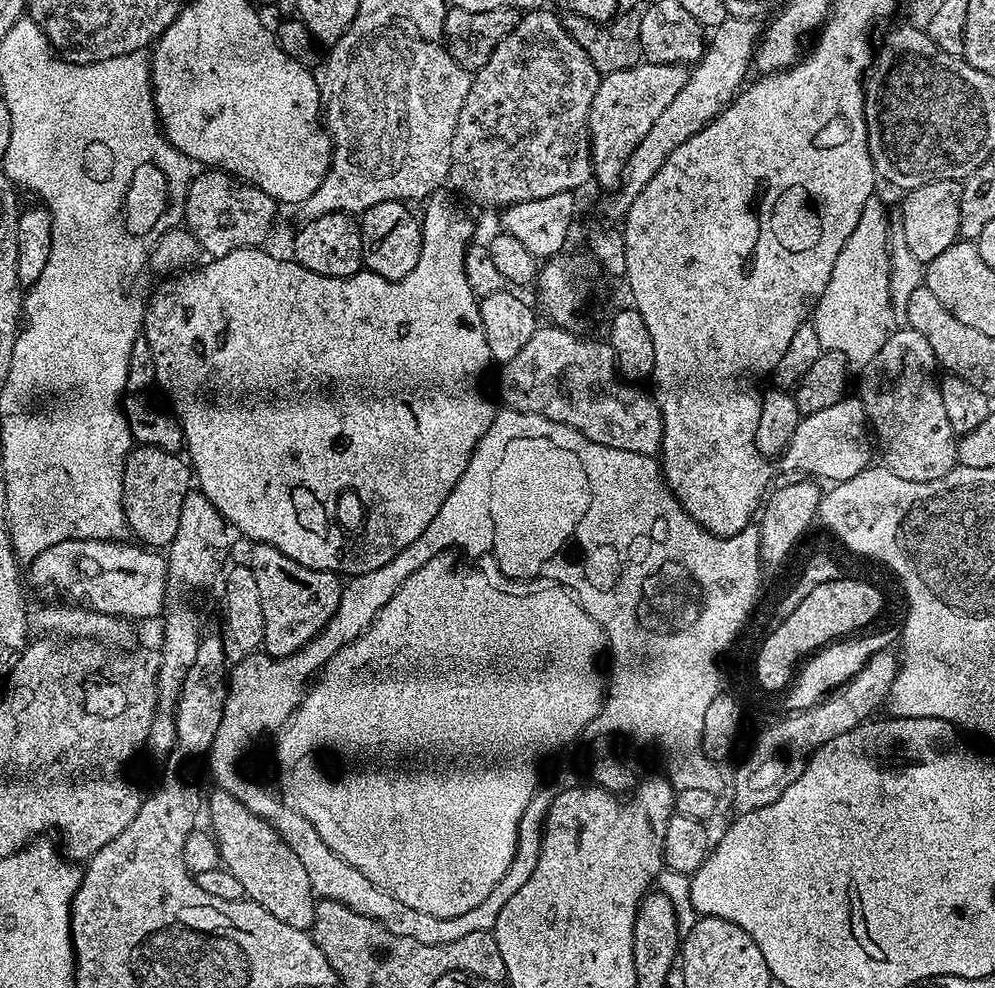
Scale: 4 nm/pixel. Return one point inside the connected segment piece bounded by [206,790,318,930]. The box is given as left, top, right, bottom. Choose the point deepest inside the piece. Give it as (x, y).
(272, 876)

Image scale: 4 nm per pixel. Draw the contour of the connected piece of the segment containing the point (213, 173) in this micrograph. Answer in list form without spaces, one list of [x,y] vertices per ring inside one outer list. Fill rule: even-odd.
[[[200,170],[193,175],[192,182],[188,186],[188,196],[184,199],[184,220],[188,231],[194,233],[196,241],[201,249],[209,257],[225,256],[234,250],[243,248],[259,248],[265,242],[264,239],[272,232],[272,223],[276,220],[277,201],[270,198],[262,190],[258,190],[252,184],[237,180],[230,172],[219,170]]]

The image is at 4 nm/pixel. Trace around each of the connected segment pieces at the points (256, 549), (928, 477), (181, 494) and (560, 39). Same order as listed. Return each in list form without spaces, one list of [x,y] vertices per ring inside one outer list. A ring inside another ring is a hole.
[[[253,543],[248,552],[246,563],[254,574],[258,586],[258,594],[262,597],[262,619],[266,622],[263,651],[269,656],[289,656],[313,640],[334,618],[340,601],[342,580],[335,572],[319,572],[310,566],[302,566],[302,562],[294,562],[294,558],[286,558],[282,550],[269,544]]]
[[[895,329],[862,372],[858,397],[887,468],[906,482],[934,482],[957,467],[958,433],[947,419],[930,342],[918,331]]]
[[[149,444],[133,447],[124,463],[122,494],[124,513],[131,535],[141,545],[153,550],[167,549],[174,534],[178,534],[178,522],[182,519],[182,504],[194,488],[194,473],[183,455],[167,452]]]
[[[525,11],[521,15],[518,26],[514,26],[514,30],[510,30],[510,34],[506,34],[506,38],[502,38],[502,42],[498,42],[498,46],[494,46],[494,54],[490,54],[486,66],[475,69],[470,94],[466,94],[466,102],[462,102],[462,114],[458,114],[458,126],[454,130],[454,142],[452,143],[452,165],[448,171],[451,187],[465,201],[473,200],[474,203],[481,204],[484,208],[503,210],[518,202],[530,202],[534,198],[550,198],[550,194],[575,193],[576,188],[582,187],[587,180],[593,179],[592,138],[588,130],[588,119],[594,96],[598,94],[602,73],[590,60],[590,54],[564,29],[563,19],[548,11]]]

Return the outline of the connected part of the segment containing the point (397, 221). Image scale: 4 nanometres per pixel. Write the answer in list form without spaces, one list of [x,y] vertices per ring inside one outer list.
[[[387,200],[378,202],[378,206],[370,206],[359,217],[360,233],[362,234],[362,250],[364,251],[364,268],[387,280],[401,280],[418,266],[418,258],[424,245],[424,229],[419,215],[411,212],[409,205],[403,200]]]

